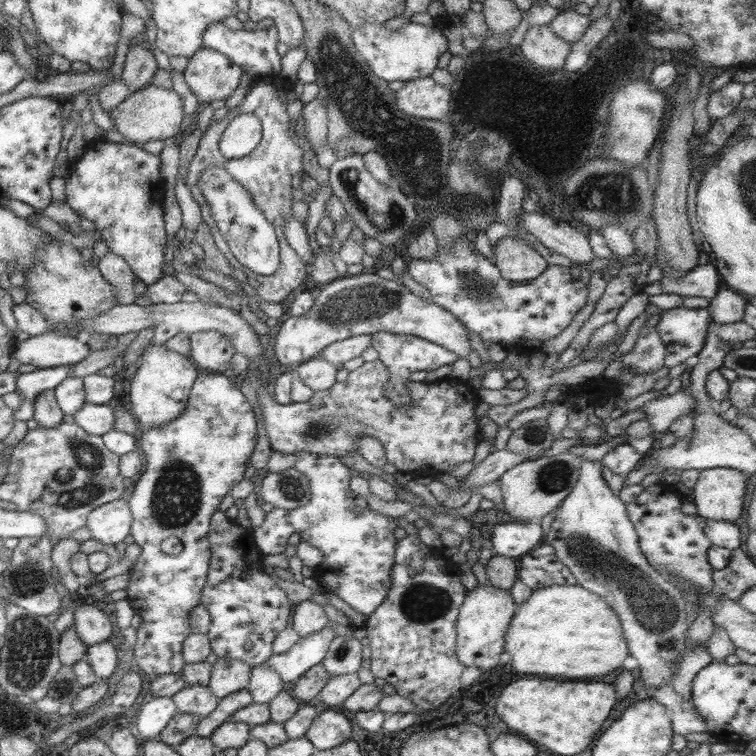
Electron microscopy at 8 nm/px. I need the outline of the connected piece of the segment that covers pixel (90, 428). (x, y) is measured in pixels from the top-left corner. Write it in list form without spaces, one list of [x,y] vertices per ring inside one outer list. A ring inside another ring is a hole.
[[[85,402],[72,417],[77,426],[95,436],[104,435],[114,425],[113,410],[106,404]]]

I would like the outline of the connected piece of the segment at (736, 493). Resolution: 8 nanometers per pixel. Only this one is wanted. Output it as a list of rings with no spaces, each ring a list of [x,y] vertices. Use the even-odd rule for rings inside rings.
[[[731,468],[699,471],[691,488],[696,515],[703,519],[734,523],[743,512],[748,475]]]

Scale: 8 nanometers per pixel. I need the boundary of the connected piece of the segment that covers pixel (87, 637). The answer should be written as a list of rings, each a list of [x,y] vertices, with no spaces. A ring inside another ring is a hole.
[[[89,604],[77,606],[73,612],[73,630],[85,646],[108,640],[113,627],[107,614],[100,608]]]

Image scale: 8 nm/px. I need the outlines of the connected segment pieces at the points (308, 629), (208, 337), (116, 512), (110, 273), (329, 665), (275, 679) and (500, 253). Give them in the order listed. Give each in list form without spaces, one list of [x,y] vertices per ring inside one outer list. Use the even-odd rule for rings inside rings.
[[[307,599],[293,606],[289,626],[299,634],[300,638],[305,638],[325,628],[327,621],[322,606]]]
[[[195,332],[188,336],[190,356],[198,370],[228,373],[231,357],[236,354],[229,338],[221,332]]]
[[[121,498],[106,502],[87,513],[85,527],[101,544],[117,544],[130,534],[131,512]]]
[[[108,251],[99,259],[97,268],[101,277],[114,288],[118,305],[133,304],[135,300],[133,278],[135,276],[125,260]]]
[[[348,633],[333,637],[329,641],[329,648],[321,659],[321,666],[331,676],[355,674],[361,666],[361,642]]]
[[[265,662],[250,667],[250,677],[246,688],[251,693],[253,702],[268,704],[282,689],[281,686],[283,681],[279,678],[279,674],[273,668],[269,668]]]
[[[523,237],[495,238],[493,244],[494,266],[506,280],[527,281],[542,274],[548,264],[534,247],[529,247]]]

